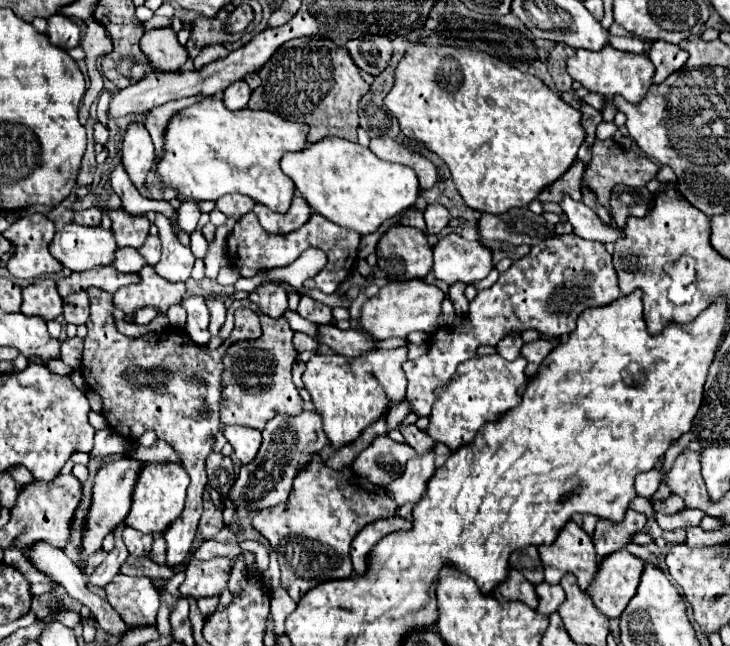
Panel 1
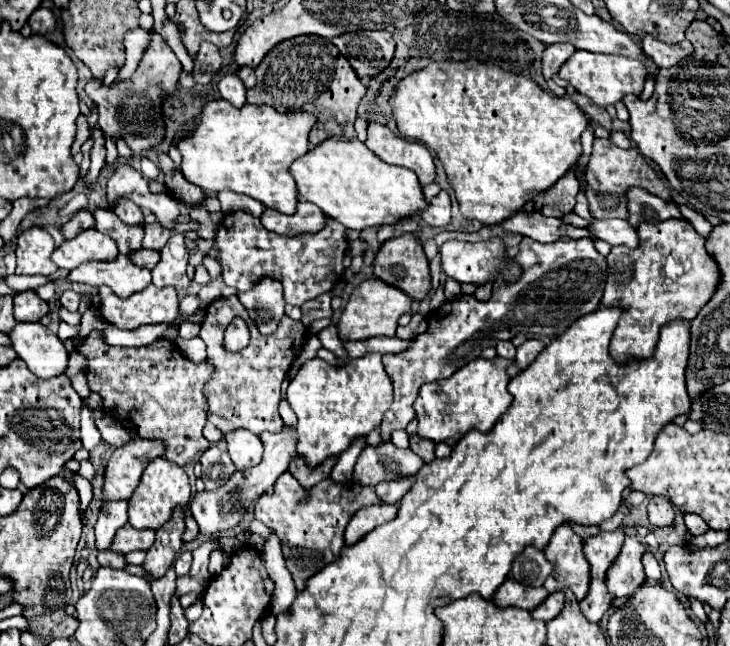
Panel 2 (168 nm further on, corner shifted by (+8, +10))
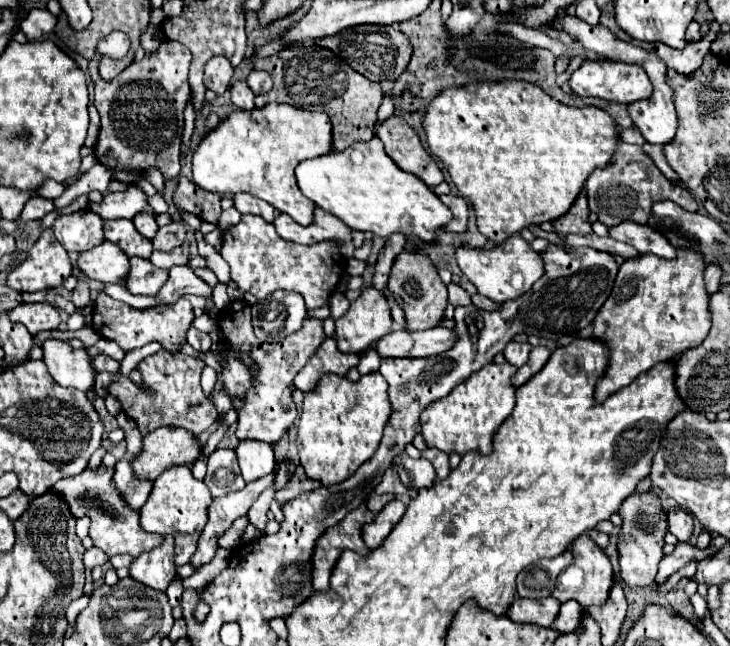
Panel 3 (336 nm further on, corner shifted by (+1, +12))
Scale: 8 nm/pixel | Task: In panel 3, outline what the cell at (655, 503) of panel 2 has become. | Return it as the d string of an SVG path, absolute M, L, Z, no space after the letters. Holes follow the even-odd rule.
M671 508L667 512L669 520L669 532L675 534L681 542L687 542L693 534L693 516L681 508Z

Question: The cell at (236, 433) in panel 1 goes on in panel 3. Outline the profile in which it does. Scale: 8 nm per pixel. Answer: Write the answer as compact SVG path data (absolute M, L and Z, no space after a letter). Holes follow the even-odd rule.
M243 440L239 442L235 452L245 482L255 482L275 468L275 456L269 444L259 444L257 440Z

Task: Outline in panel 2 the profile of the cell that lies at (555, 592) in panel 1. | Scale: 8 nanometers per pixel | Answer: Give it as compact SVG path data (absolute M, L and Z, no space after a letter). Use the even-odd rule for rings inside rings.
M556 590L556 592L552 592L544 602L540 602L540 606L536 606L536 608L532 610L532 616L534 616L536 620L548 622L550 618L554 618L554 616L562 610L562 604L564 604L564 594L562 594L560 590Z

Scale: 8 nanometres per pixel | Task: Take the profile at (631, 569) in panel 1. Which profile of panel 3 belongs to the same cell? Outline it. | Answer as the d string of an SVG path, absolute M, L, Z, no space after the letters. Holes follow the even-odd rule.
M653 490L645 494L633 492L623 500L617 512L623 518L623 526L619 530L619 542L617 542L621 578L629 586L649 586L655 582L657 566L659 560L663 558L663 546L665 546L663 538L667 534L667 514L661 508L661 500Z

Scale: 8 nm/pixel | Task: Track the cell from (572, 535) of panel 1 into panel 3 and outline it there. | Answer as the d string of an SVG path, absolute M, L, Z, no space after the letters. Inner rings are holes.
M585 534L579 540L575 540L575 544L571 546L571 552L573 552L573 562L559 576L559 584L555 586L553 596L559 602L577 600L585 608L589 608L589 606L603 606L607 602L607 598L609 598L609 592L611 592L613 584L615 584L615 572L613 572L613 566L609 562L607 554Z

